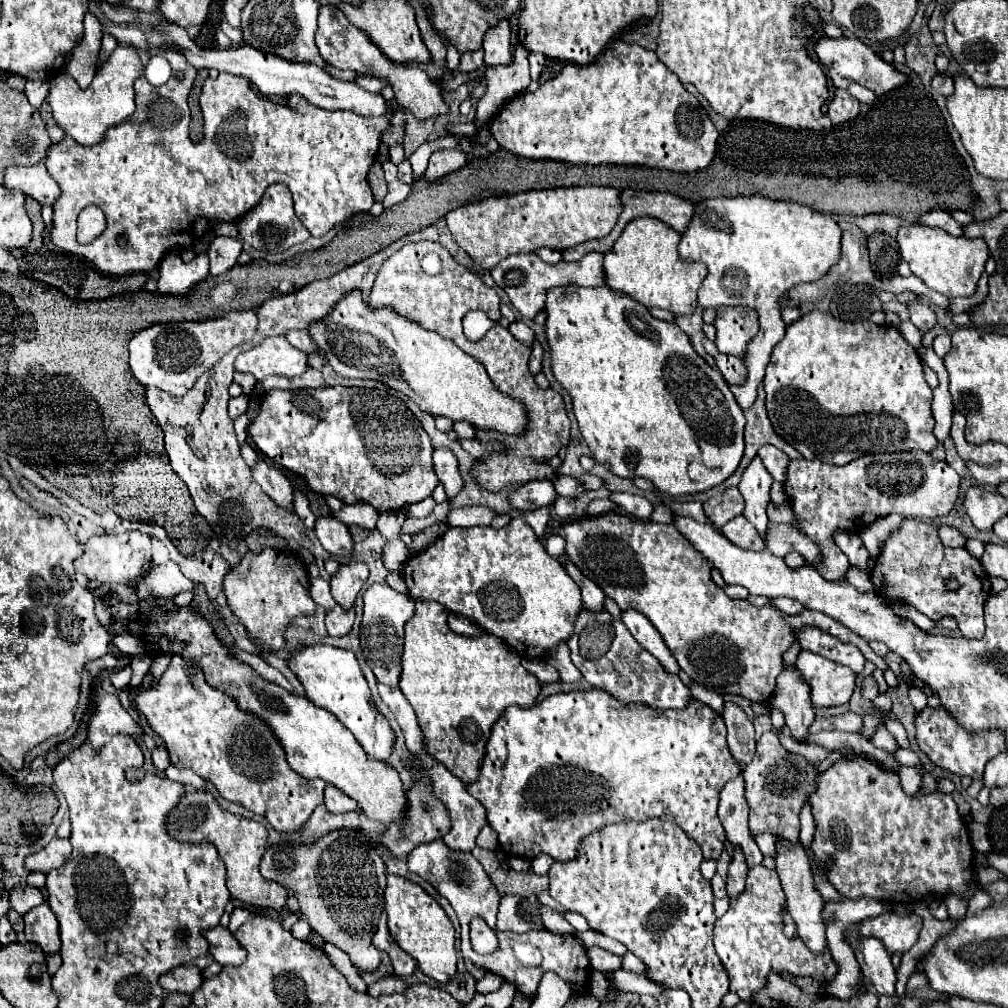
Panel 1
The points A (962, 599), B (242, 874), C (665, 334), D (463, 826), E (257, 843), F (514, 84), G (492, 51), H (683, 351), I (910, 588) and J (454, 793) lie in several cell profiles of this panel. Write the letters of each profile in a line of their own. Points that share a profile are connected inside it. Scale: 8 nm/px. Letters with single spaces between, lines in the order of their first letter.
A I
B E
C H
D J
F
G

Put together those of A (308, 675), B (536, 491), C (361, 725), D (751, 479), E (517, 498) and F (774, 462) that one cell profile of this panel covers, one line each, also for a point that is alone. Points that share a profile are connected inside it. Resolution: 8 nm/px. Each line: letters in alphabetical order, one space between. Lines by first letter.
A C
B E
D
F

